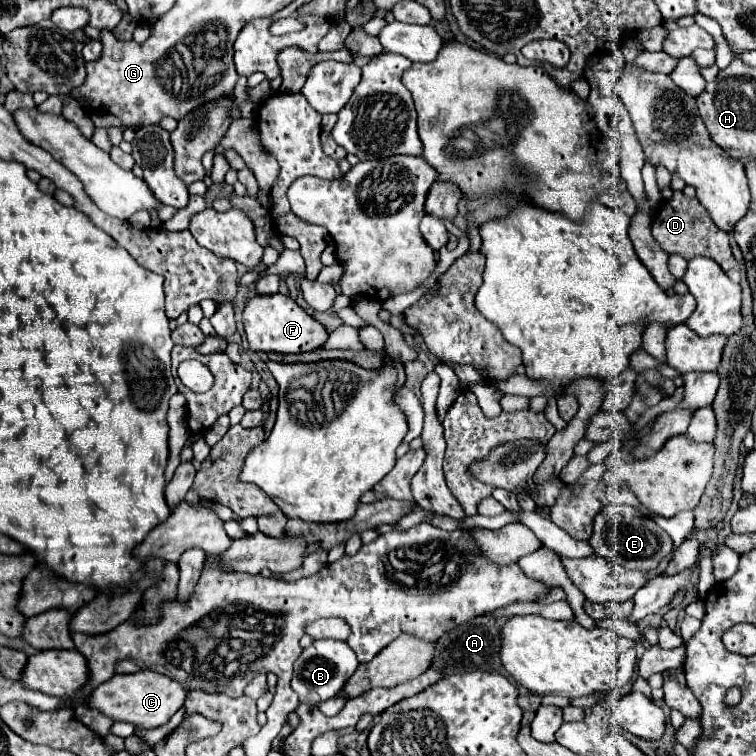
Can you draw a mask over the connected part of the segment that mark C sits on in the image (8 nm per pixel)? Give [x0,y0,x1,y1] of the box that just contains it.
[89,669,187,729]

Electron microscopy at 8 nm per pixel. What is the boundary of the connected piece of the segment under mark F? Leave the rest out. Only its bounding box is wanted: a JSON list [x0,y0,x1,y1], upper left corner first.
[243,295,329,353]

